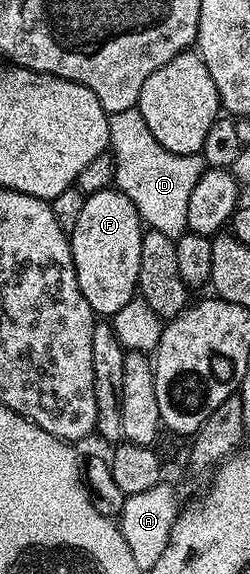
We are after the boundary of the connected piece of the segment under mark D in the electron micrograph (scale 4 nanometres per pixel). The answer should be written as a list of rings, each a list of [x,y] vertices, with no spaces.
[[[136,107],[109,114],[109,149],[115,163],[113,185],[131,203],[135,203],[148,228],[171,238],[182,237],[188,230],[187,202],[195,183],[205,174],[205,158],[200,153],[175,155],[151,135],[147,122]]]

